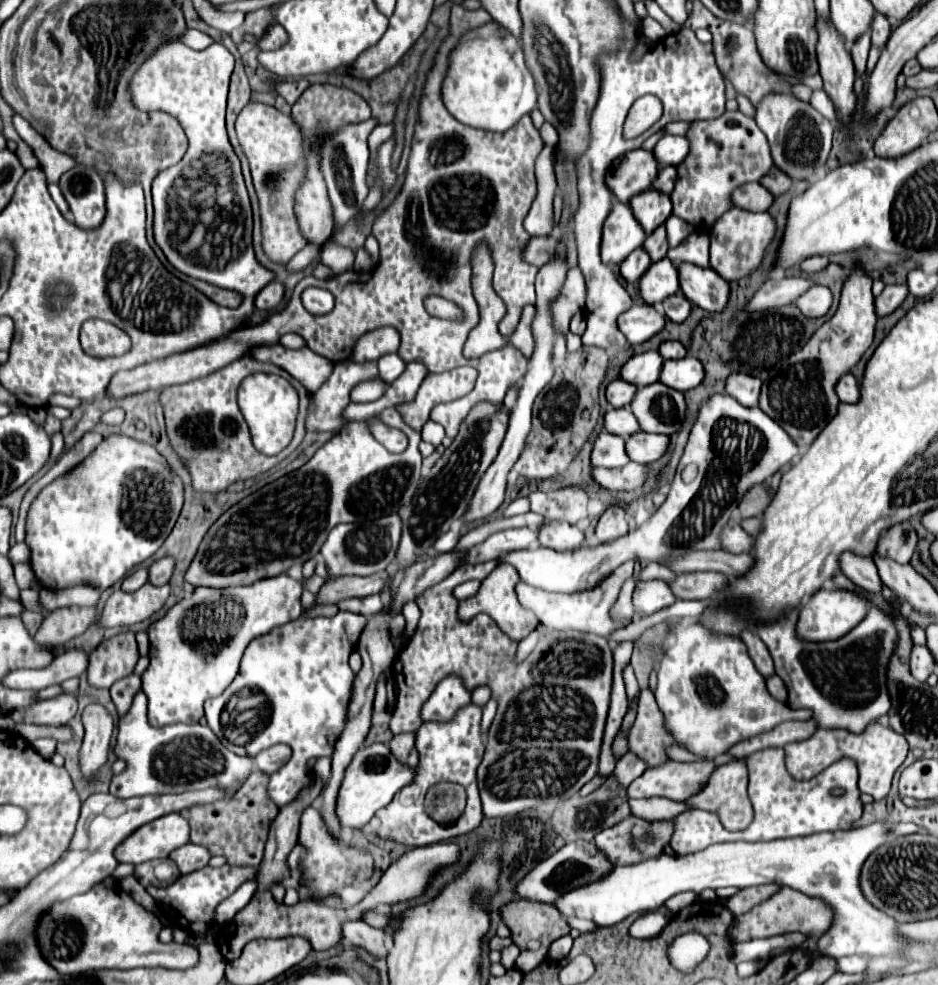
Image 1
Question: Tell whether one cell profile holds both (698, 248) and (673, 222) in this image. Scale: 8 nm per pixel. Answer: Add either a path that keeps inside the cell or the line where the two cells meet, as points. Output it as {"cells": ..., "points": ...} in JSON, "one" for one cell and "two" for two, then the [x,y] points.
{"cells":"two","points":[[669,248],[677,247],[678,245],[680,245],[682,241],[684,241],[686,237],[689,237],[689,234],[695,232]]}

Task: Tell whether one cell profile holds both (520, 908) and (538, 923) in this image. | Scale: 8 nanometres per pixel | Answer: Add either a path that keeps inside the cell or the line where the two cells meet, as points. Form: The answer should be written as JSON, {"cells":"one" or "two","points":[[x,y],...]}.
{"cells":"one","points":[[529,918]]}

